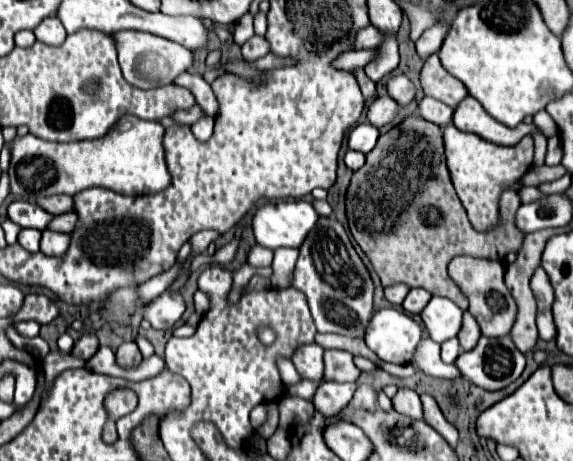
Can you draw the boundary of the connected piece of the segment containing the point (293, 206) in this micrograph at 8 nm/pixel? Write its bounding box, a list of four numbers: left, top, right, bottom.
[252,201,316,249]

